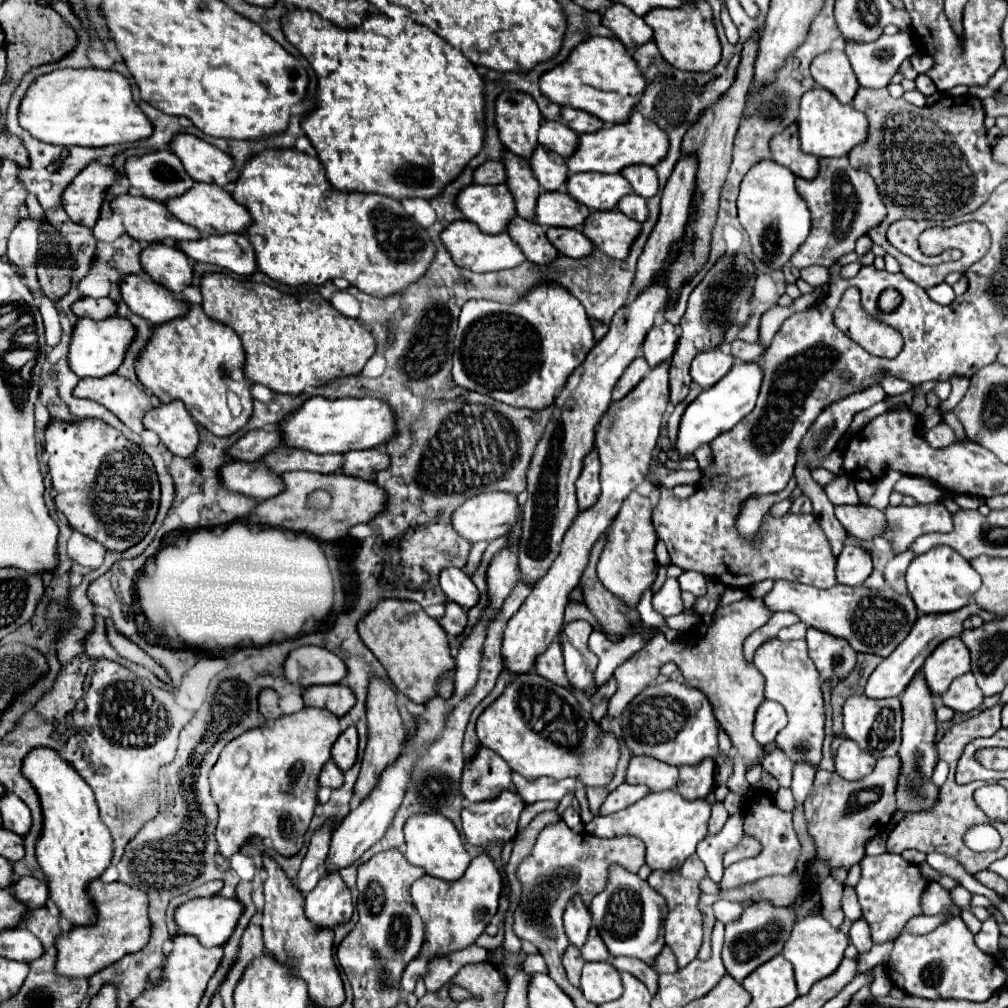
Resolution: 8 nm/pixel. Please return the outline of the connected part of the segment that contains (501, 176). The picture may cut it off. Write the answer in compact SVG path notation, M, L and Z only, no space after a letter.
M488 160L474 170L474 182L476 184L502 184L504 180L506 180L506 174L504 174L502 162Z

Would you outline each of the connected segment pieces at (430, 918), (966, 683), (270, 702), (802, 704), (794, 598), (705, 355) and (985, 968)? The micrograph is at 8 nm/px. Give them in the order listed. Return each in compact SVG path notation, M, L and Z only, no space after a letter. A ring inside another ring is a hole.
M478 854L476 858L472 858L472 862L466 868L462 878L458 878L454 882L446 882L436 876L424 874L422 878L418 878L412 884L410 892L412 892L412 900L426 924L426 942L422 946L422 956L404 968L402 978L400 978L400 994L414 990L416 978L426 974L426 964L432 956L448 954L448 952L462 950L462 948L474 944L474 940L486 928L488 920L498 910L502 878L500 878L500 872L494 866L492 858L488 854Z
M968 672L962 674L954 680L954 686L948 688L946 694L942 694L942 702L944 706L956 710L956 712L970 712L974 708L978 708L984 700L984 694L980 690L980 686L976 684L976 678Z
M260 690L258 710L266 720L274 720L274 718L282 716L282 712L278 708L278 694L274 690Z
M772 638L764 642L754 654L754 666L762 672L766 680L766 698L784 706L788 714L786 728L776 736L776 746L782 748L792 762L812 762L818 766L822 758L822 740L824 740L824 706L820 692L820 676L814 662L808 658L804 640L778 640Z
M776 580L774 588L762 600L772 612L794 612L806 626L836 634L838 638L846 638L856 652L870 652L878 656L890 656L894 648L908 636L912 624L918 618L912 598L896 594L892 588L870 590L864 586L850 588L836 584L828 590L820 590L800 582Z
M706 350L700 352L690 366L690 378L702 388L714 386L734 364L734 358L726 350Z
M948 918L936 930L916 936L900 934L894 940L894 950L888 960L888 974L892 982L906 994L920 998L954 998L970 1002L986 1002L1006 982L1006 972L1000 962L984 954L974 944L974 934L962 918Z

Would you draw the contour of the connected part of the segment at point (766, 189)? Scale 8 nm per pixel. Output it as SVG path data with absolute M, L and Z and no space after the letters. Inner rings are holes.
M760 160L748 170L748 174L742 178L740 184L738 196L740 224L750 236L754 254L774 268L782 268L810 234L810 212L806 202L798 196L794 188L794 178L796 176L786 166L780 166L774 160ZM768 236L774 236L776 240L774 252L768 252L764 246Z

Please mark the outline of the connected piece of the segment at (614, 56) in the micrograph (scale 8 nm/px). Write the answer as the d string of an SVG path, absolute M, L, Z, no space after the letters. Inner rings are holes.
M592 36L588 40L582 40L562 64L544 72L538 80L538 86L548 100L560 106L572 106L590 112L602 122L612 124L624 122L624 118L628 118L628 114L640 100L640 94L644 92L646 80L640 76L636 62L620 40Z

